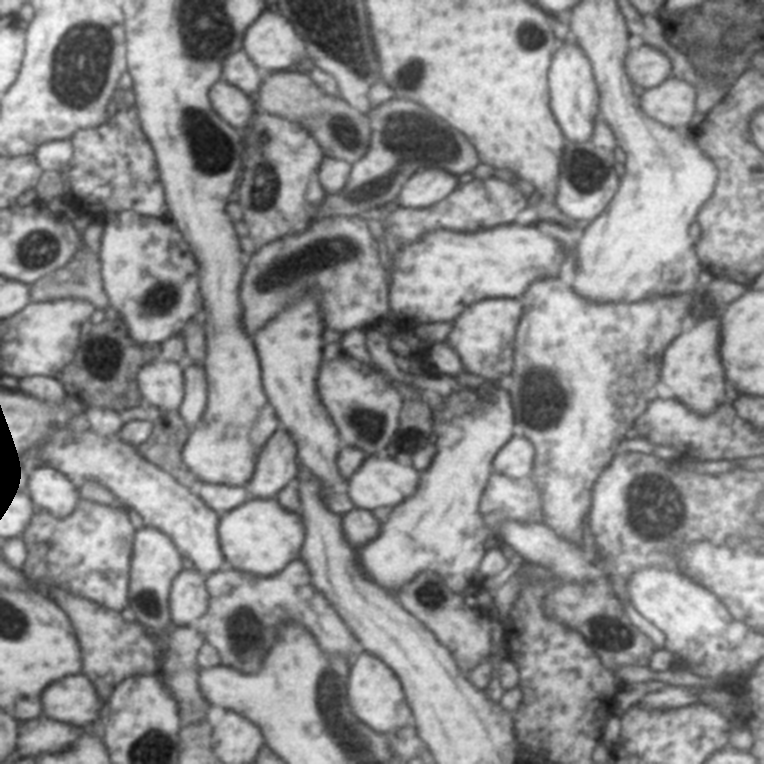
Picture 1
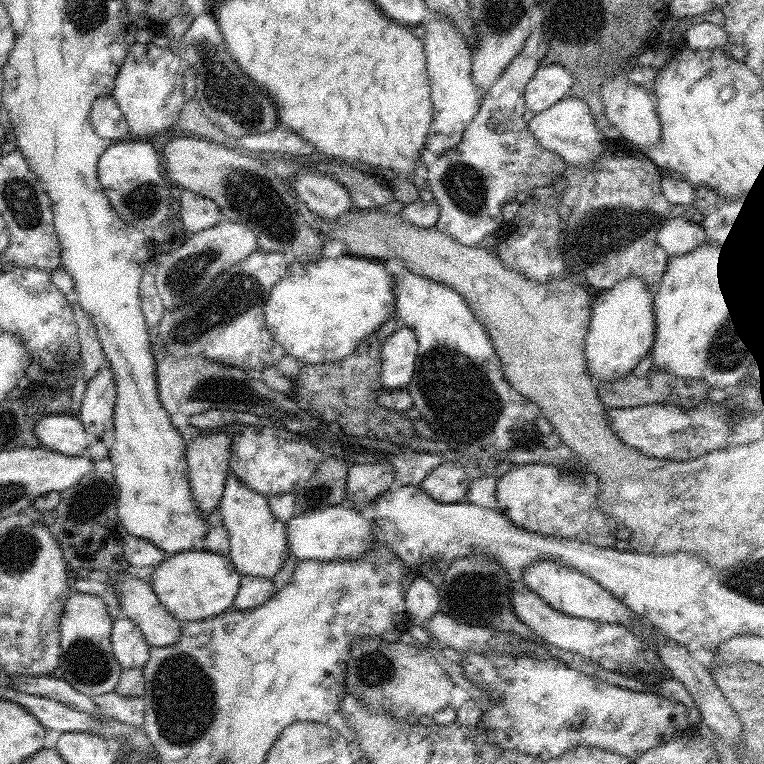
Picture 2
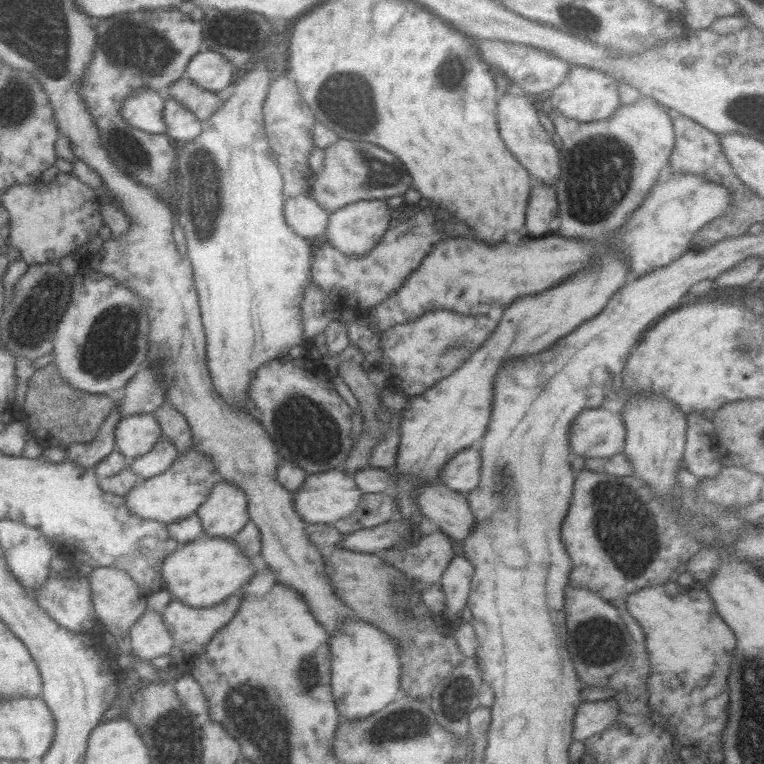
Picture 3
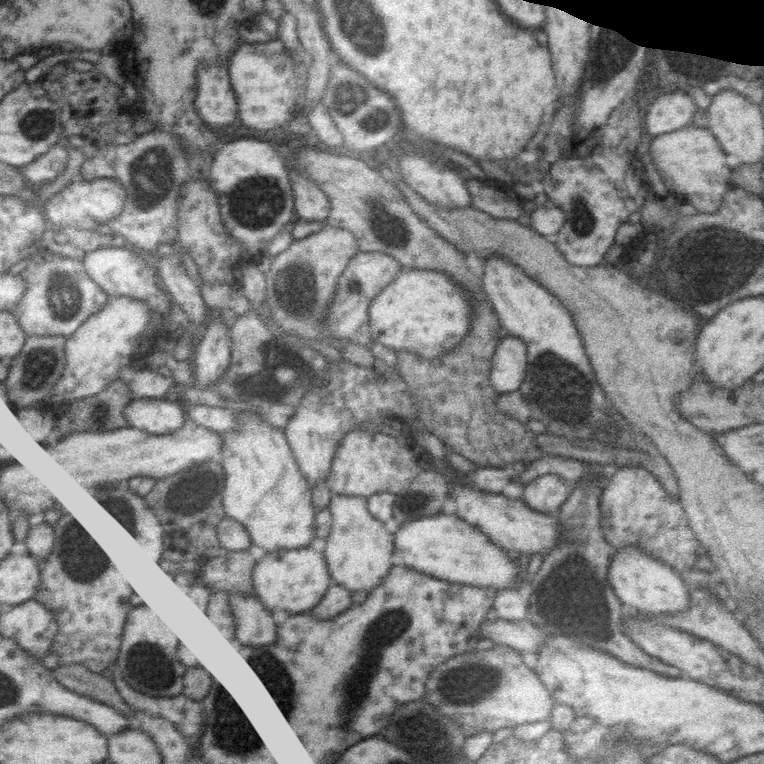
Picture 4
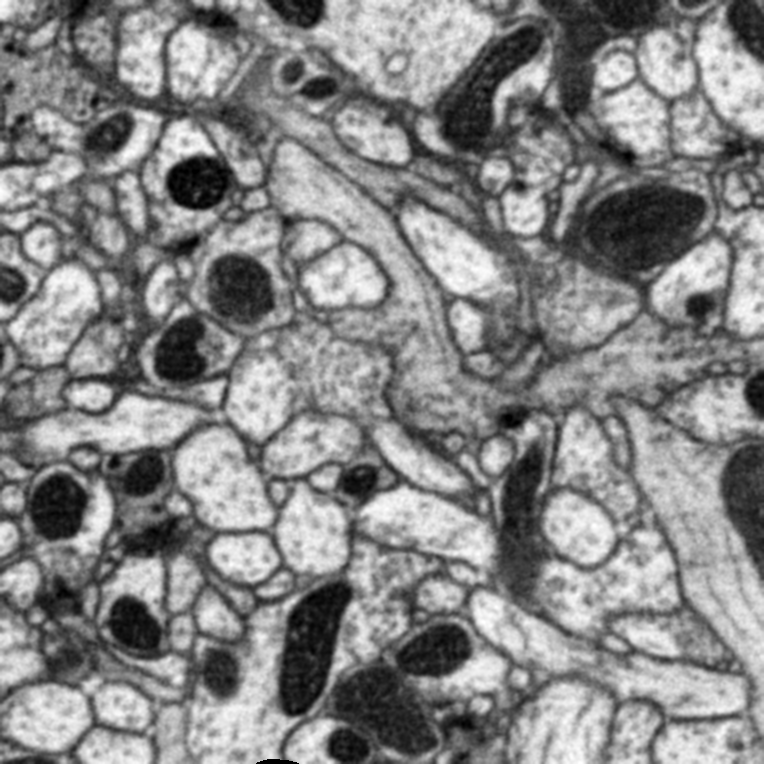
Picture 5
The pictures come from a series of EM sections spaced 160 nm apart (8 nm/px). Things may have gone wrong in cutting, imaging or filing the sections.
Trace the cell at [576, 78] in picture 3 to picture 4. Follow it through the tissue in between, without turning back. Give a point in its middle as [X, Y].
[691, 165]

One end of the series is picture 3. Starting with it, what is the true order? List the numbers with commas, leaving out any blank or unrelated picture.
3, 1, 2, 4, 5

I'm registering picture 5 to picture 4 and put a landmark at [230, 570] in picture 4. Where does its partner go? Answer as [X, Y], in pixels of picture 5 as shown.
[179, 548]

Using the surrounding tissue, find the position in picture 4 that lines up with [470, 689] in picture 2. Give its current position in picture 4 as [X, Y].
[557, 698]

